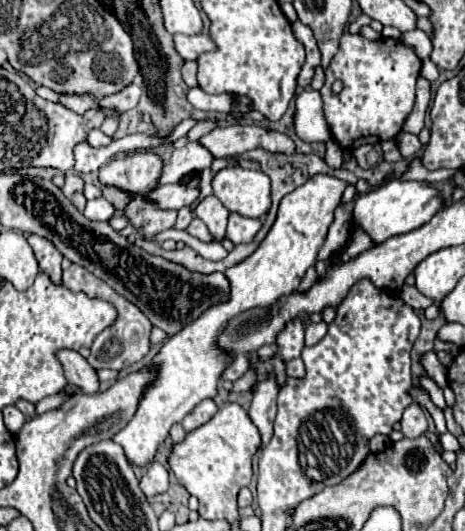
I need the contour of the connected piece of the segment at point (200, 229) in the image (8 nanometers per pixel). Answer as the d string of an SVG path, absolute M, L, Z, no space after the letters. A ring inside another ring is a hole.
M193 218L193 222L189 224L189 228L187 228L187 232L191 234L191 236L195 236L195 238L199 238L201 242L213 242L213 236L209 234L209 230L207 230L207 226L199 220L199 218Z

